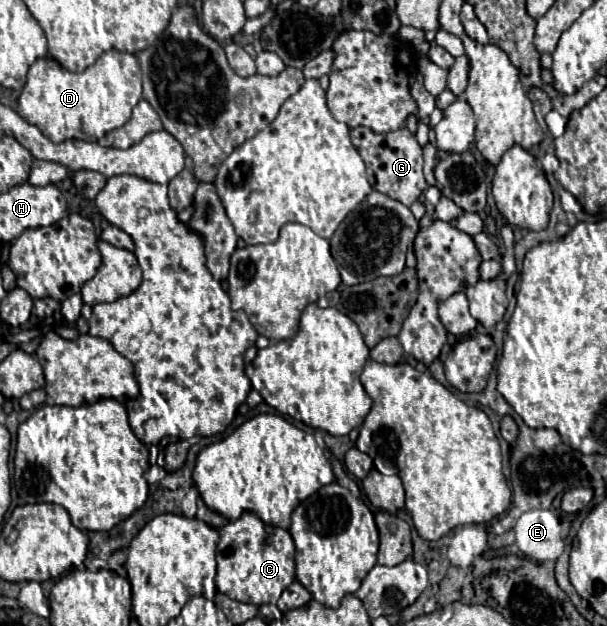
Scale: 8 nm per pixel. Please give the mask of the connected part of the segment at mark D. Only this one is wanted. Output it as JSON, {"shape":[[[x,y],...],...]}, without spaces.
{"shape":[[[107,51],[83,73],[71,73],[65,67],[61,67],[53,57],[41,57],[29,67],[27,83],[17,99],[17,113],[27,123],[35,125],[53,143],[61,143],[67,139],[99,141],[105,133],[129,121],[131,109],[139,103],[139,99],[141,99],[141,69],[139,69],[137,57],[131,53]]]}

